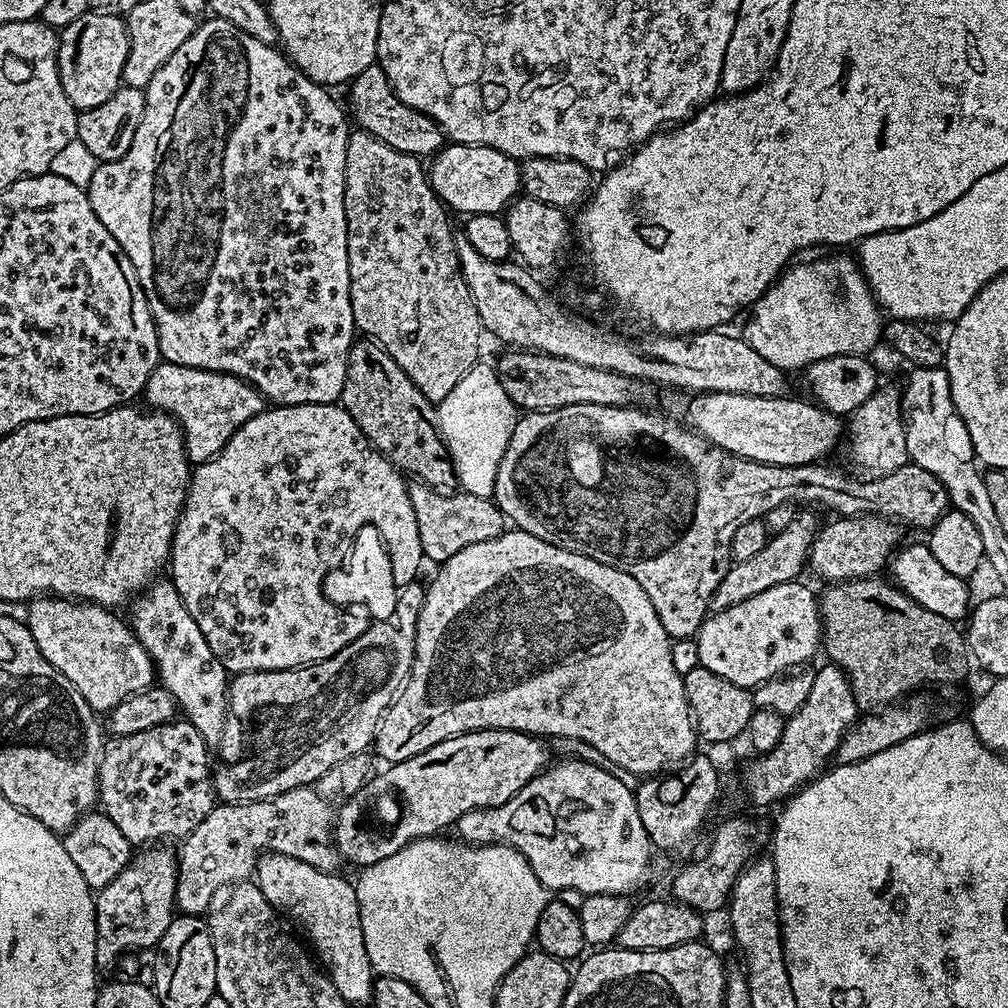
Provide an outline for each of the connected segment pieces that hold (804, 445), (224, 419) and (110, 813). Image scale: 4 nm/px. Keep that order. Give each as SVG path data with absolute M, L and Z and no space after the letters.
M711 392L697 395L697 404L688 408L687 423L709 443L718 448L758 460L763 464L814 464L825 459L824 455L845 434L846 424L839 415L820 407L819 403L807 404L804 400L788 400L782 396L747 396Z
M165 363L163 368L162 408L180 424L184 432L186 454L193 465L205 464L207 460L214 458L241 426L266 407L264 397L251 384L245 384L237 376L170 363Z
M184 718L156 725L133 736L109 739L104 745L104 756L100 760L99 807L134 846L164 842L167 841L164 840L167 836L188 837L210 814L218 800L213 789L214 780L210 775L210 768L208 772L207 747L209 745L202 733Z

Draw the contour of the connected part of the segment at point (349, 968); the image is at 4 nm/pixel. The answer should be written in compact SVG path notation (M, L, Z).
M264 852L260 857L254 873L258 881L262 894L266 902L276 909L277 913L289 916L292 920L297 920L304 927L306 935L312 939L311 947L316 947L315 955L319 963L326 969L338 994L349 1004L367 1005L372 999L372 985L374 983L374 973L370 954L366 942L362 938L362 918L360 917L360 900L356 896L355 883L350 879L343 880L336 872L324 872L299 861L298 858L287 857L286 854Z

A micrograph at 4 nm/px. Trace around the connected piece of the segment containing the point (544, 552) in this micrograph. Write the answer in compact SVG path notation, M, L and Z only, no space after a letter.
M505 530L500 536L474 542L458 550L458 554L437 567L431 580L432 585L427 585L424 605L420 608L412 673L408 675L408 681L404 683L404 689L396 701L388 707L376 726L374 749L384 762L397 764L430 750L430 746L438 742L452 736L461 736L464 732L477 732L479 728L510 728L513 732L535 734L540 738L570 736L589 744L594 751L601 752L609 760L609 765L617 764L612 766L625 768L633 772L636 778L659 773L663 764L671 760L684 762L693 755L692 747L698 744L698 733L692 722L692 711L686 702L684 678L678 674L678 670L674 670L672 640L666 634L662 622L658 622L658 614L654 614L654 606L650 606L646 590L642 590L642 586L638 586L630 574L621 568L598 562L586 554L573 552L570 548L559 548L529 532Z

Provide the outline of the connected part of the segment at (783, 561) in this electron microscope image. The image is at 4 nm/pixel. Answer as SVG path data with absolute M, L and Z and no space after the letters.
M800 512L780 533L773 535L762 551L754 554L754 558L746 558L735 563L729 569L729 576L720 583L718 590L712 595L710 605L712 612L721 612L732 604L742 602L754 594L760 594L762 590L768 590L770 586L790 584L797 579L796 576L810 560L812 543L818 535L816 516L812 512Z

